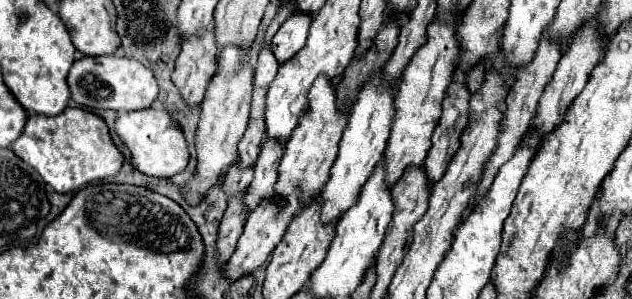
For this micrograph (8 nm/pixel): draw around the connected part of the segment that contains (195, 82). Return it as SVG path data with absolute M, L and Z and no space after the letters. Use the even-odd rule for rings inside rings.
M211 28L201 38L189 38L183 44L171 80L179 88L181 98L189 108L201 104L207 84L217 72L215 56L217 44Z

